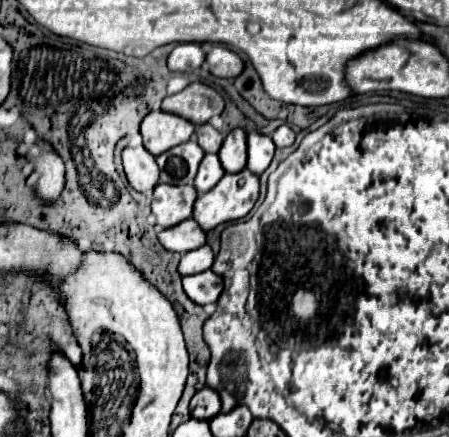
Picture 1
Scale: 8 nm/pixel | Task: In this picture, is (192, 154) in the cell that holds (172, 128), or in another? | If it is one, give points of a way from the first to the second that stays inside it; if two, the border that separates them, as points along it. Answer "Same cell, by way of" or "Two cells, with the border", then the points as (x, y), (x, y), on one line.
Two cells, with the border (156, 157), (166, 153), (166, 150), (170, 148), (175, 148), (178, 144), (188, 142), (188, 140), (194, 137)

